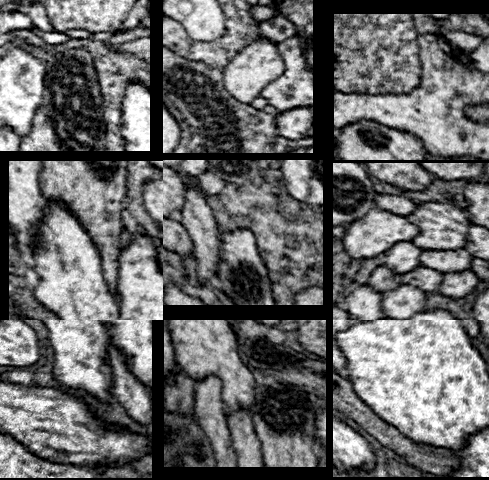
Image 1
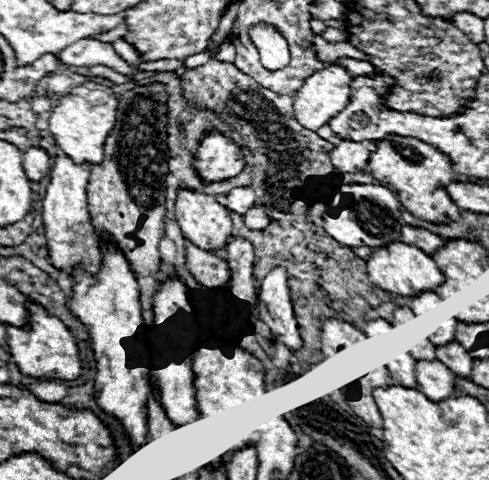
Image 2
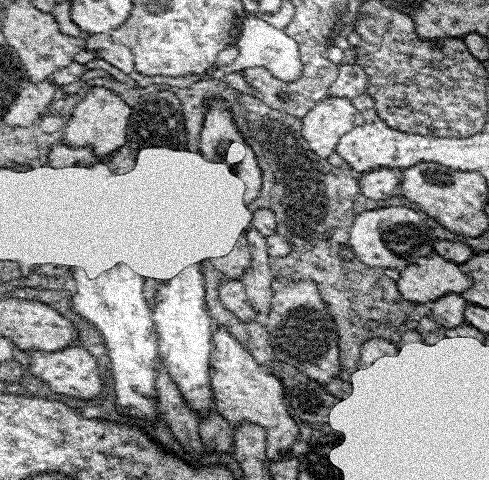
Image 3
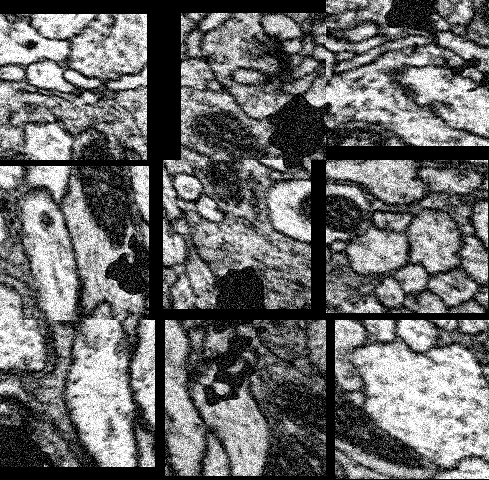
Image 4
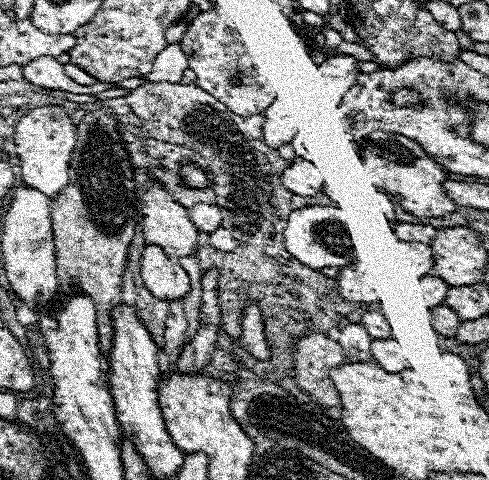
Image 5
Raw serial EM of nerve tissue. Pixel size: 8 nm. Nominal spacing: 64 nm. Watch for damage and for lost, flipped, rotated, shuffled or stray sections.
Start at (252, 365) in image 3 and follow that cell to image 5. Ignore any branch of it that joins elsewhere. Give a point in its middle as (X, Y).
(195, 408)

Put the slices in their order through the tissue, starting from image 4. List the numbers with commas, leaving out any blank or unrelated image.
4, 5, 2, 1, 3

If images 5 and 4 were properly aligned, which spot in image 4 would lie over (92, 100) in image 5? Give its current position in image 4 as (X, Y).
(89, 102)

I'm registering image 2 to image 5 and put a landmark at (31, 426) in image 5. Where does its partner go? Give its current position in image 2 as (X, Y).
(72, 412)

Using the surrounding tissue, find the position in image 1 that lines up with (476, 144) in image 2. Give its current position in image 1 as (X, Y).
(429, 119)

